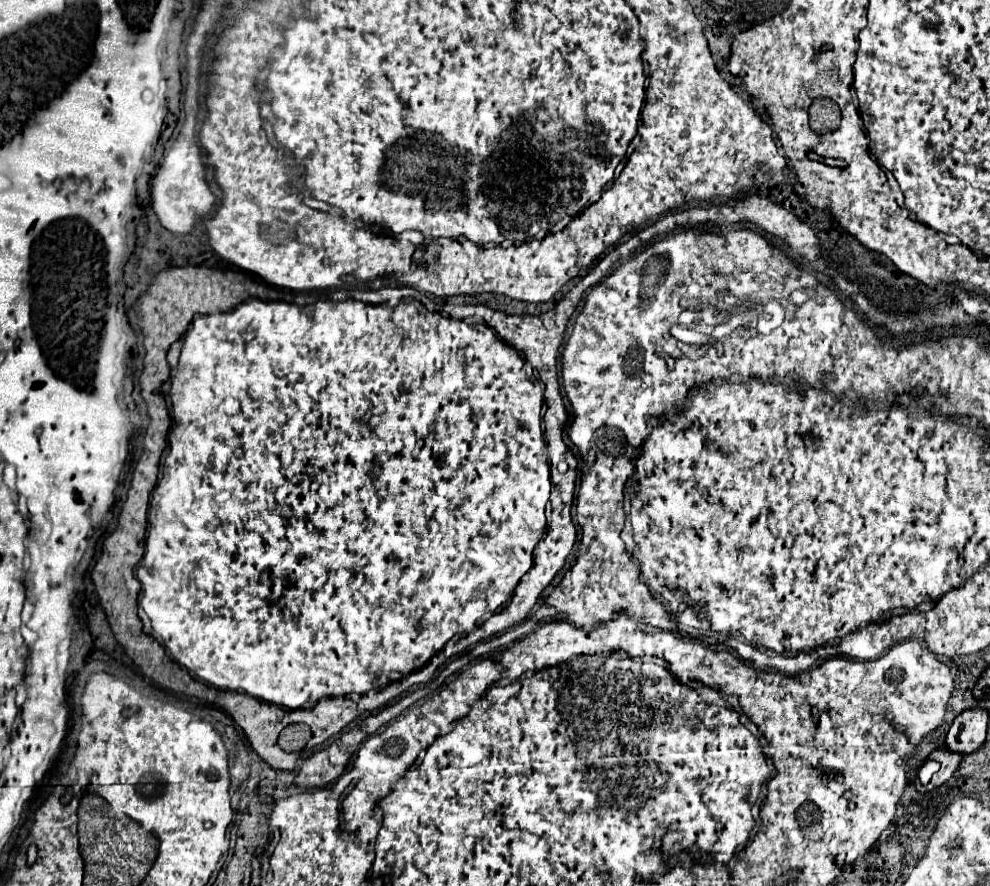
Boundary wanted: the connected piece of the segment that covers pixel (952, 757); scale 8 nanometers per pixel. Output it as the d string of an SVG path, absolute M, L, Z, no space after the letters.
M937 749L937 751L933 751L933 753L929 755L929 759L933 759L933 761L937 761L937 763L941 763L941 769L939 769L939 773L935 773L935 775L933 775L933 779L931 779L927 785L915 783L915 787L917 787L917 791L919 791L919 793L929 793L929 791L937 789L939 785L943 785L945 781L949 781L949 779L953 777L955 769L959 767L959 763L961 763L961 759L963 759L963 757L959 757L957 753L947 753L945 749Z

